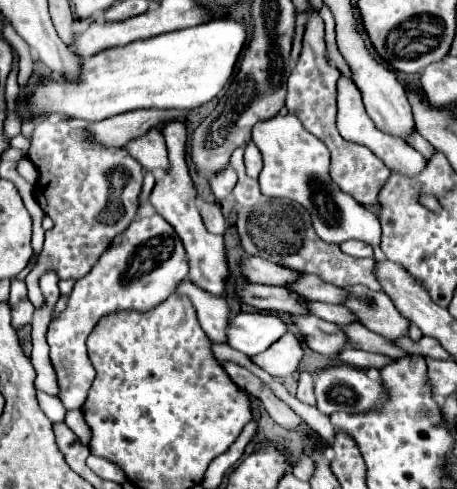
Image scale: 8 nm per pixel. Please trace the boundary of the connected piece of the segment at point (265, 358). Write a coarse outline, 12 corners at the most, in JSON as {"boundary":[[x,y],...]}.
{"boundary":[[287,332],[251,362],[273,378],[297,370],[301,340]]}

